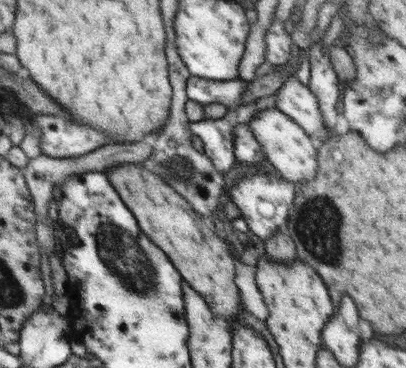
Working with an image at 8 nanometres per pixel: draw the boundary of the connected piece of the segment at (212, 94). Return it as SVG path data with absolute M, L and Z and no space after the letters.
M189 75L185 81L186 97L201 105L219 102L227 108L234 108L242 99L248 81L233 79L228 81L212 81Z

